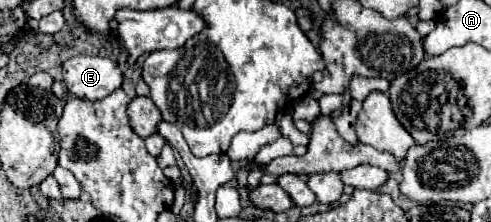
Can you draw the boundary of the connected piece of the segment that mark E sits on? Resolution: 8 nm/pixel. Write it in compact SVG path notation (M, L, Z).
M79 54L63 62L63 82L77 98L95 102L121 88L123 76L113 60Z

